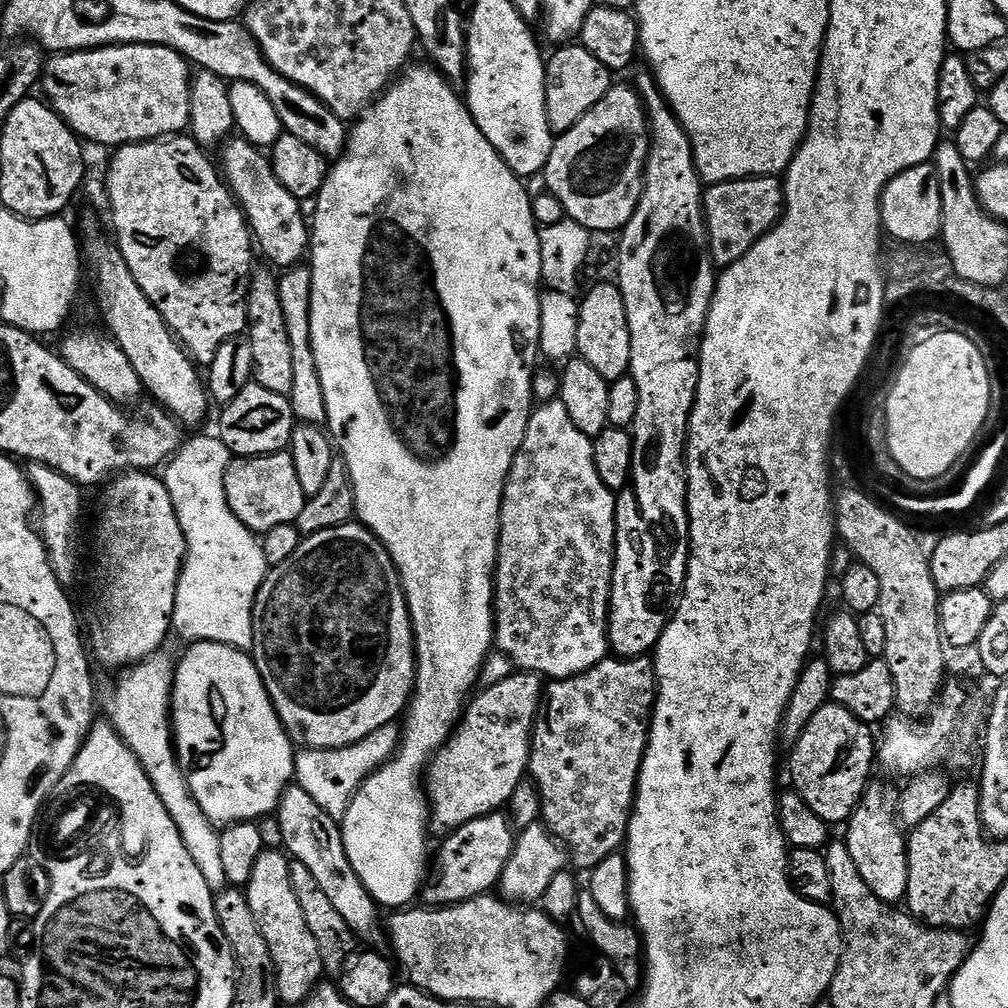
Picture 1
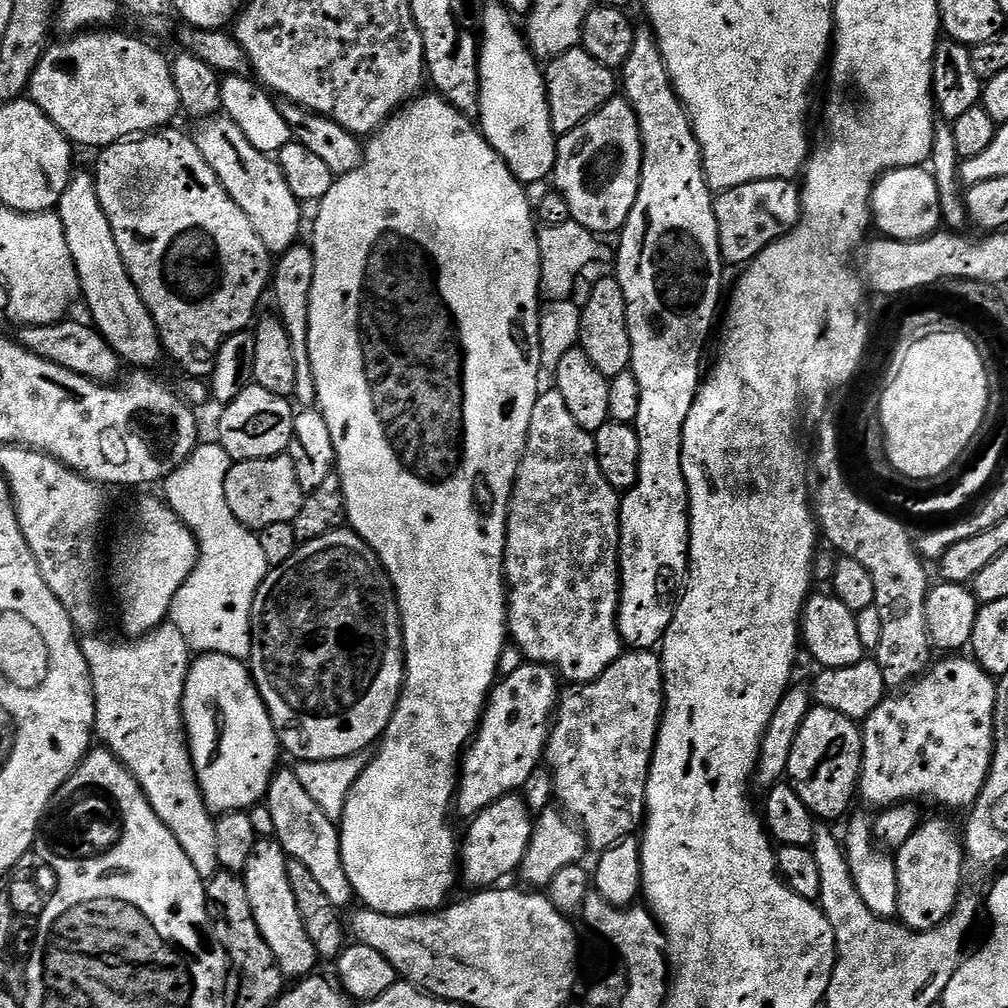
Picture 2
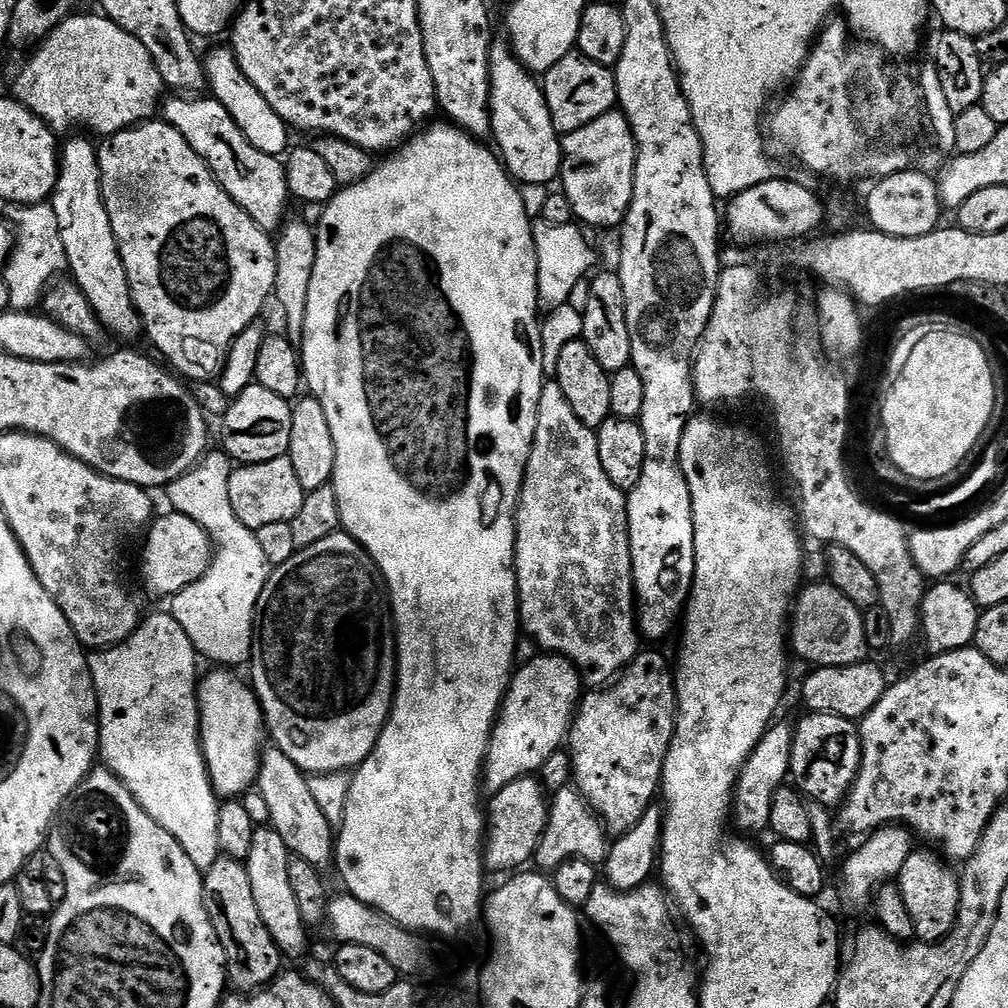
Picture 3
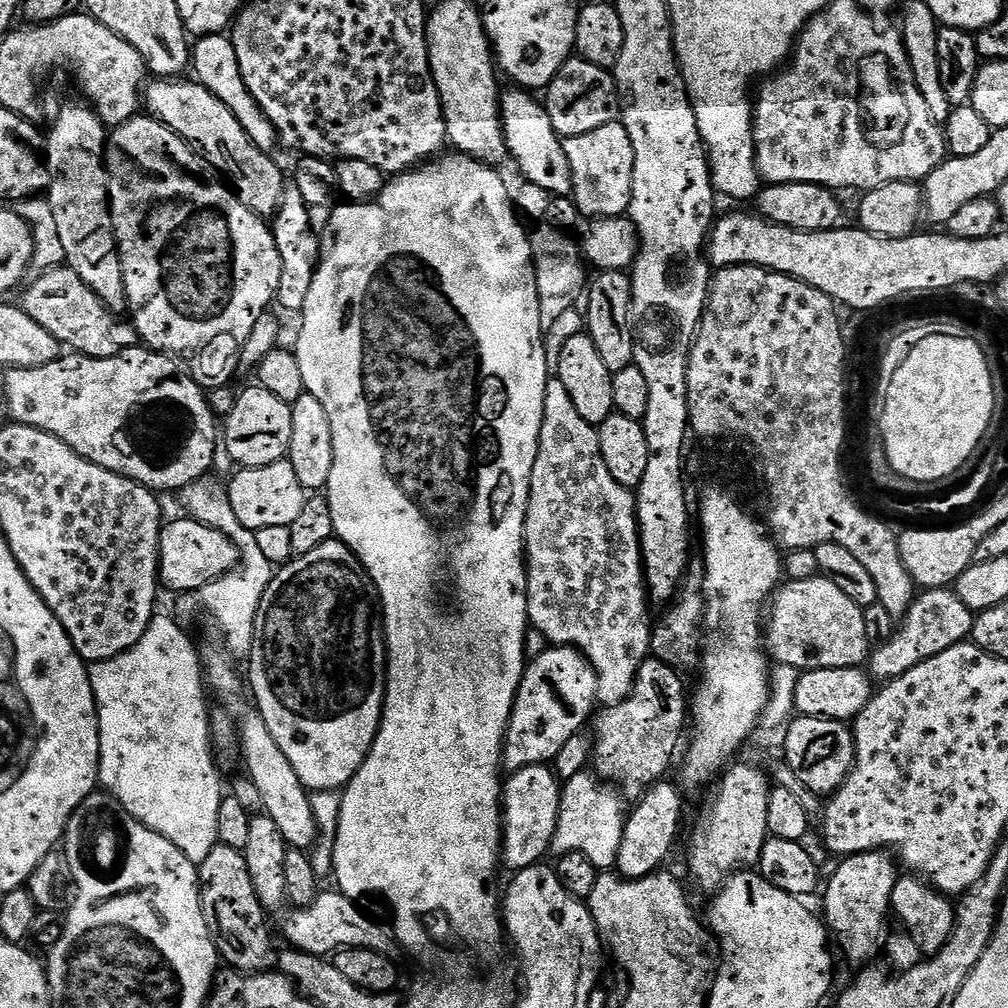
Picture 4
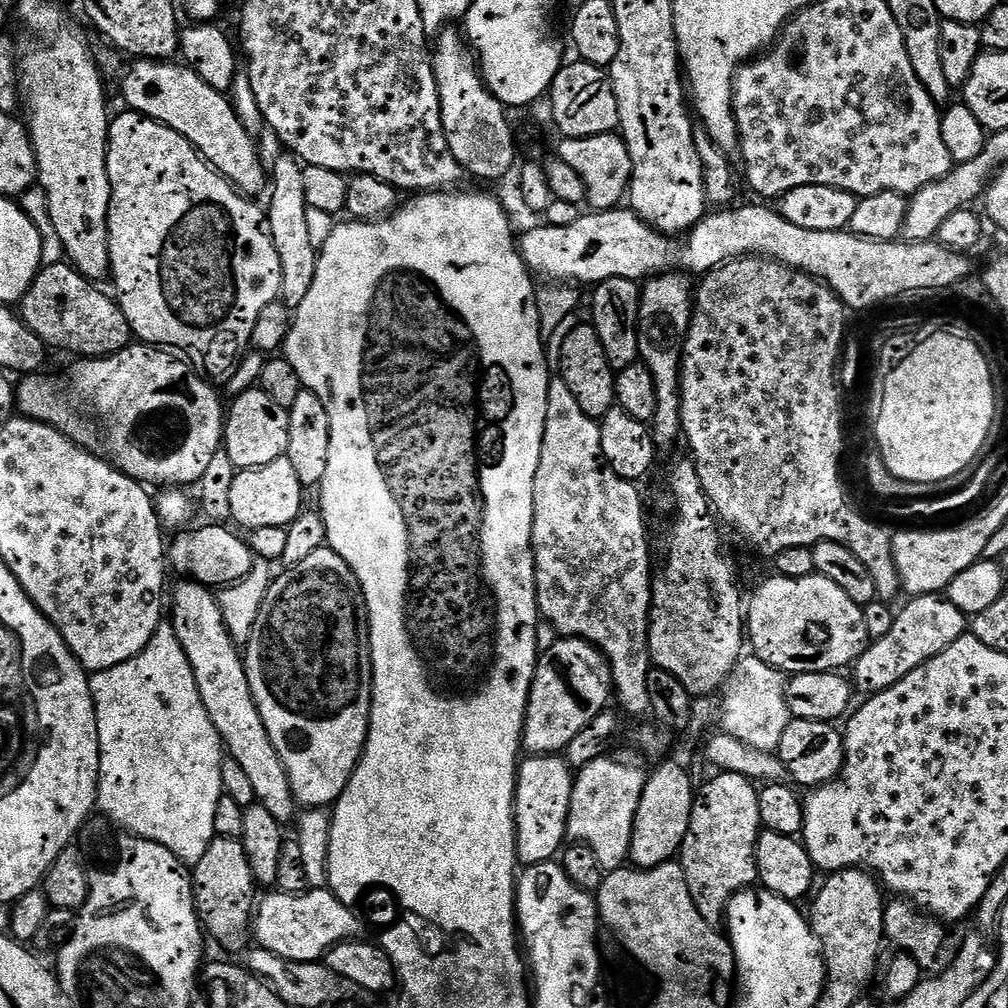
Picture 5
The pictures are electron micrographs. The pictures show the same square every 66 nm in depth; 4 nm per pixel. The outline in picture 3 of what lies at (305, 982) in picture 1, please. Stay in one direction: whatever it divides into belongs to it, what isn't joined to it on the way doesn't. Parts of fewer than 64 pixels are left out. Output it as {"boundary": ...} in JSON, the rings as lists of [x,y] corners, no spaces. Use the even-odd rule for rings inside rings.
{"boundary":[[[270,826],[257,827],[254,846],[250,846],[246,863],[250,890],[254,892],[254,906],[258,906],[258,914],[262,916],[266,930],[285,957],[302,955],[308,948],[309,929],[302,914],[298,914],[298,902],[290,887],[290,853],[286,842],[282,842],[282,838]]]}

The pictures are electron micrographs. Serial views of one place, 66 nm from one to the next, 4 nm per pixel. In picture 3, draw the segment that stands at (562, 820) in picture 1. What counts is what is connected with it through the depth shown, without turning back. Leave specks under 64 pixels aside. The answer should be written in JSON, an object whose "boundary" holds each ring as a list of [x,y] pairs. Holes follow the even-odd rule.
{"boundary":[[[640,650],[637,651],[636,657],[625,666],[623,672],[619,673],[611,684],[599,690],[589,691],[589,693],[589,696],[587,693],[576,706],[576,715],[572,718],[572,726],[569,728],[566,737],[566,751],[572,757],[572,770],[576,791],[584,799],[584,803],[596,813],[600,823],[604,825],[605,833],[619,838],[634,826],[638,826],[638,822],[647,814],[648,809],[653,807],[655,800],[652,799],[655,796],[657,799],[658,796],[658,777],[664,763],[664,753],[668,747],[668,742],[672,739],[672,729],[674,727],[674,672],[670,664],[668,668],[668,664],[664,661],[662,653]]]}

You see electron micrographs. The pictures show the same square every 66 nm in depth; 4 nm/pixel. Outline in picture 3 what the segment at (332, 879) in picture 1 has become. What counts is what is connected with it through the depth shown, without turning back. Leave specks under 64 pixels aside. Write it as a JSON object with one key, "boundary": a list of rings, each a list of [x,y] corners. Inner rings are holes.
{"boundary":[[[275,746],[263,749],[260,757],[258,773],[258,791],[266,798],[266,807],[270,809],[268,824],[279,834],[282,842],[286,842],[292,856],[300,856],[307,864],[321,866],[333,859],[334,856],[334,826],[314,802],[310,794],[308,780],[300,768],[282,754]]]}

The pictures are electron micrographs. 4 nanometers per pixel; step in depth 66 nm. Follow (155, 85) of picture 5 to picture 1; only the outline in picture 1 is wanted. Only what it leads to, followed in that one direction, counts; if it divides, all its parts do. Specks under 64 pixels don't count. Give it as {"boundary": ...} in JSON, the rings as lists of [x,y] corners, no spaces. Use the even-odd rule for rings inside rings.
{"boundary":[[[229,138],[224,141],[219,152],[218,164],[222,169],[223,179],[247,219],[259,255],[261,252],[273,264],[273,269],[287,270],[297,267],[310,248],[310,224],[306,219],[306,212],[304,216],[300,209],[303,208],[301,200],[290,194],[290,190],[286,190],[282,182],[278,182],[269,157],[250,141]]]}

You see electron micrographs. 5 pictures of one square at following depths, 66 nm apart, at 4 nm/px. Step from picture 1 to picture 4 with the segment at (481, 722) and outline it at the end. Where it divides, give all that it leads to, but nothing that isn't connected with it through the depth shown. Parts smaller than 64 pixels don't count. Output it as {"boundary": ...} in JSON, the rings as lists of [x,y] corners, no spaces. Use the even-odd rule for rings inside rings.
{"boundary":[[[548,646],[545,652],[527,661],[524,677],[518,686],[516,701],[510,714],[508,734],[504,742],[502,768],[505,773],[511,774],[522,770],[526,766],[548,764],[556,759],[558,750],[570,738],[581,735],[584,723],[593,719],[598,708],[600,695],[600,680],[592,668],[592,663],[580,653],[577,648],[567,646]]]}

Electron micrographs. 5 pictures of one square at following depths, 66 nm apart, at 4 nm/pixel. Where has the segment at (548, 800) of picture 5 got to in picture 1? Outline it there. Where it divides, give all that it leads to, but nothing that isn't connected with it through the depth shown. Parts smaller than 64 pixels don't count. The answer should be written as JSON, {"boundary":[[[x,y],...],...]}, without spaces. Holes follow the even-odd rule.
{"boundary":[[[503,811],[492,812],[489,816],[466,822],[449,836],[452,837],[441,846],[440,853],[437,856],[435,853],[434,863],[430,868],[430,879],[422,888],[423,903],[428,906],[461,904],[464,900],[473,900],[476,896],[491,893],[499,885],[504,864],[508,861],[508,856],[516,844],[514,829]]]}

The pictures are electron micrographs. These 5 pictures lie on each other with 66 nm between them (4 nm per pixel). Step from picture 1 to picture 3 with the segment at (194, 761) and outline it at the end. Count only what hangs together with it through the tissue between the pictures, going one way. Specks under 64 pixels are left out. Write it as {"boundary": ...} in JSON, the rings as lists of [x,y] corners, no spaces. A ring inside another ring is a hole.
{"boundary":[[[212,671],[216,672],[199,681],[196,694],[200,712],[200,746],[204,750],[213,792],[220,798],[240,798],[258,780],[260,757],[266,744],[264,711],[247,683],[239,684],[228,673],[231,671]]]}

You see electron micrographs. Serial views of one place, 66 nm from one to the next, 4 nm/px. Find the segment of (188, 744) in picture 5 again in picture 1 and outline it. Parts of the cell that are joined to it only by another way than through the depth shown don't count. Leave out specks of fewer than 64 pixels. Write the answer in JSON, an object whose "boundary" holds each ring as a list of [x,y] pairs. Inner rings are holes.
{"boundary":[[[164,650],[155,652],[121,675],[124,677],[108,696],[106,720],[146,770],[158,798],[162,798],[170,818],[174,818],[174,826],[178,826],[182,842],[186,842],[186,850],[190,850],[190,858],[194,858],[198,870],[202,870],[206,886],[210,886],[213,893],[223,892],[229,882],[222,863],[220,832],[217,825],[202,814],[198,802],[194,802],[188,780],[176,761],[176,746],[172,739],[172,679],[176,676],[176,660],[166,653]]]}

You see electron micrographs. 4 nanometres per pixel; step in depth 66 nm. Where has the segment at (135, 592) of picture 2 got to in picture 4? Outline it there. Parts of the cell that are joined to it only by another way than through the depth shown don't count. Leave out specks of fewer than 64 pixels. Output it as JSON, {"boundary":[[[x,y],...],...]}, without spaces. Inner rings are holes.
{"boundary":[[[183,519],[172,520],[169,524],[167,521],[160,529],[160,574],[158,580],[163,587],[165,584],[172,592],[188,591],[196,594],[199,593],[202,586],[206,586],[217,576],[224,576],[228,572],[237,571],[240,563],[240,549],[230,538],[226,538],[226,534],[222,534],[197,520]]]}

